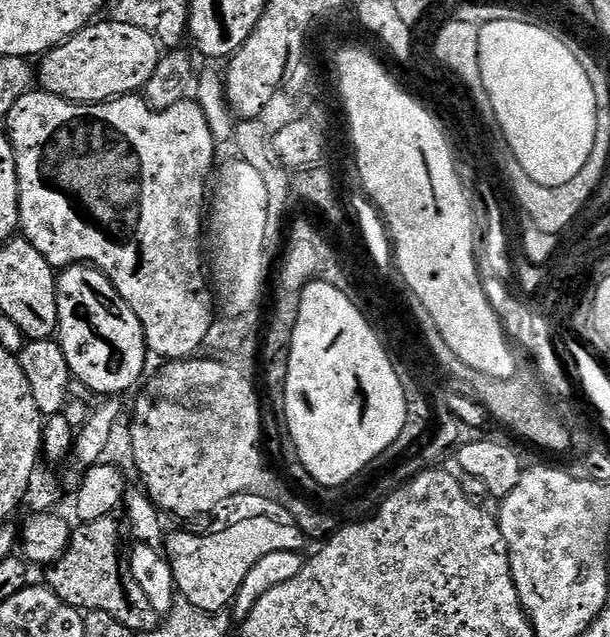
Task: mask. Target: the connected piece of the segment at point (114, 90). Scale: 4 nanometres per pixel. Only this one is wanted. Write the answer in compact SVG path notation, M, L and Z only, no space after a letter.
M99 18L46 53L38 61L37 80L43 83L42 91L75 104L100 104L143 90L157 70L160 57L161 45L155 33Z

